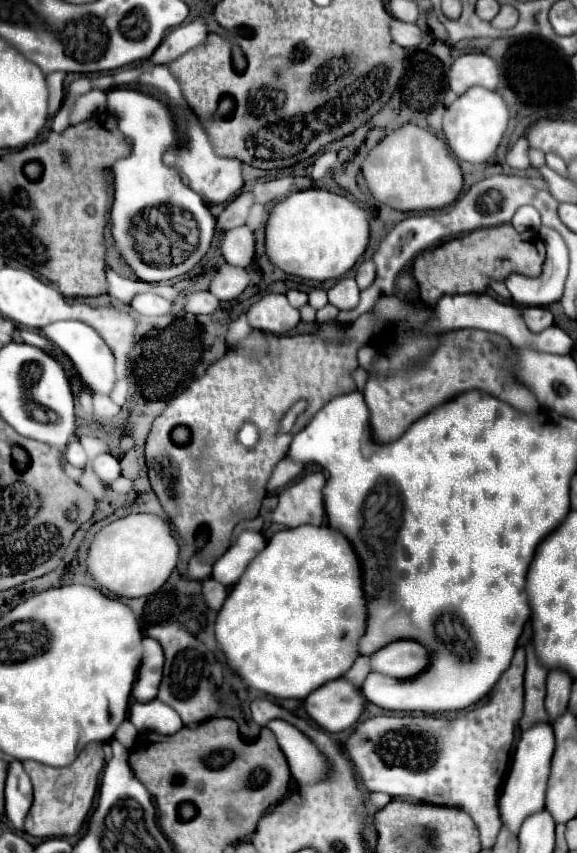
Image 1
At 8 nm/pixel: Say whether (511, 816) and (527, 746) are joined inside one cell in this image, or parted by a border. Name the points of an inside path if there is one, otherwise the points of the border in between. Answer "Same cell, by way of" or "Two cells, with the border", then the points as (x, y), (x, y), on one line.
Same cell, by way of (528, 781)

